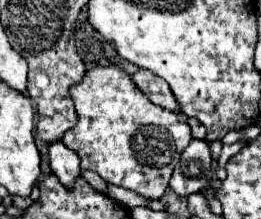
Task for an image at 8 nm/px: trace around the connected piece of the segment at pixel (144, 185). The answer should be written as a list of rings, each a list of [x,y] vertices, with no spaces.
[[[118,67],[90,69],[82,83],[70,89],[70,97],[76,105],[78,123],[72,131],[64,133],[62,143],[78,153],[82,169],[96,171],[106,183],[136,191],[148,199],[160,199],[172,169],[192,141],[186,117],[180,111],[156,107],[134,87],[130,75]]]

